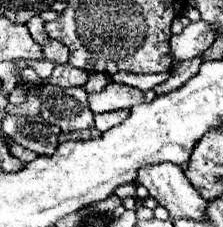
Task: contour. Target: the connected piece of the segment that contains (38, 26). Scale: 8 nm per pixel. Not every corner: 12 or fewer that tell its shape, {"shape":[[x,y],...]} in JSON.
{"shape":[[32,17],[26,27],[44,53],[44,21]]}

